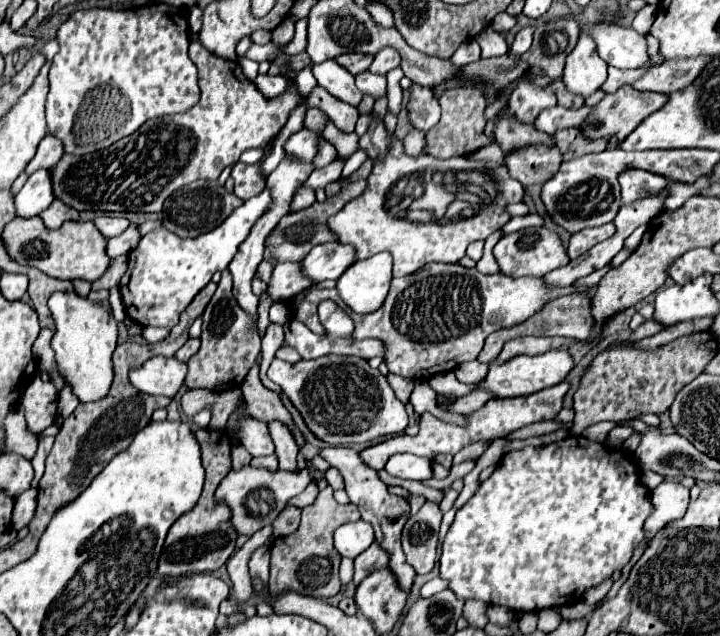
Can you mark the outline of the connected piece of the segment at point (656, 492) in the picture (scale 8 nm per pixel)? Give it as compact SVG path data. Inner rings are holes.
M666 480L652 490L652 502L654 514L646 520L648 540L668 522L674 522L684 516L690 502L690 490L676 480Z

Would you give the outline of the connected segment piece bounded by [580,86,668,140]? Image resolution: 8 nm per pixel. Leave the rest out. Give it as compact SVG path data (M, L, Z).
M622 86L614 94L606 94L606 98L594 106L594 112L588 116L588 120L582 124L580 130L588 138L602 138L602 136L610 138L612 134L616 134L618 140L624 140L644 118L648 118L650 114L654 114L656 110L660 110L660 106L664 106L666 102L668 102L666 94L638 92L632 86Z

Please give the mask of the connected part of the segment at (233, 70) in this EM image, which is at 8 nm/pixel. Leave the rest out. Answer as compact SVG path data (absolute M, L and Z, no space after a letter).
M192 42L192 44L190 44L190 58L192 58L192 62L198 66L198 84L200 84L200 90L202 90L202 98L200 98L200 102L198 102L196 106L192 106L192 108L190 108L188 112L184 112L184 114L170 114L170 116L154 118L154 120L142 124L134 134L130 134L128 138L122 138L122 140L114 142L114 146L108 146L106 150L98 150L98 152L94 152L94 154L84 154L84 156L64 154L62 160L52 168L52 186L54 186L54 196L56 196L58 200L70 204L70 206L76 208L76 210L102 210L102 212L160 212L164 200L166 200L174 190L178 190L178 188L182 188L182 186L186 186L186 184L190 184L190 182L194 182L194 180L216 180L216 178L220 176L220 172L222 172L226 166L238 162L238 158L240 158L240 154L242 154L244 150L250 150L250 148L262 148L262 150L264 150L264 148L274 140L274 136L280 132L280 128L286 124L286 118L290 116L290 110L294 110L294 106L302 106L302 102L306 102L306 106L318 106L318 108L322 108L322 110L332 118L332 122L334 122L340 130L344 130L344 132L352 132L354 126L356 126L356 120L358 120L358 108L354 108L354 106L342 102L342 100L334 98L332 94L326 94L326 90L322 90L322 86L316 86L316 90L310 92L308 96L298 94L298 84L296 84L292 78L288 78L288 72L292 70L290 64L282 64L282 66L280 66L284 78L290 80L290 86L286 88L286 92L280 94L278 98L266 98L266 96L254 86L254 82L250 82L250 80L242 74L242 68L240 68L236 62L218 58L216 54L210 54L200 42Z

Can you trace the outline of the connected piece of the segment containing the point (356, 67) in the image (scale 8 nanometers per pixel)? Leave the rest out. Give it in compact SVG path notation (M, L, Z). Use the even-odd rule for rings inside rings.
M342 54L342 56L336 58L336 62L340 66L344 66L354 76L364 72L364 70L368 70L372 60L374 60L374 56L370 56L370 54Z

